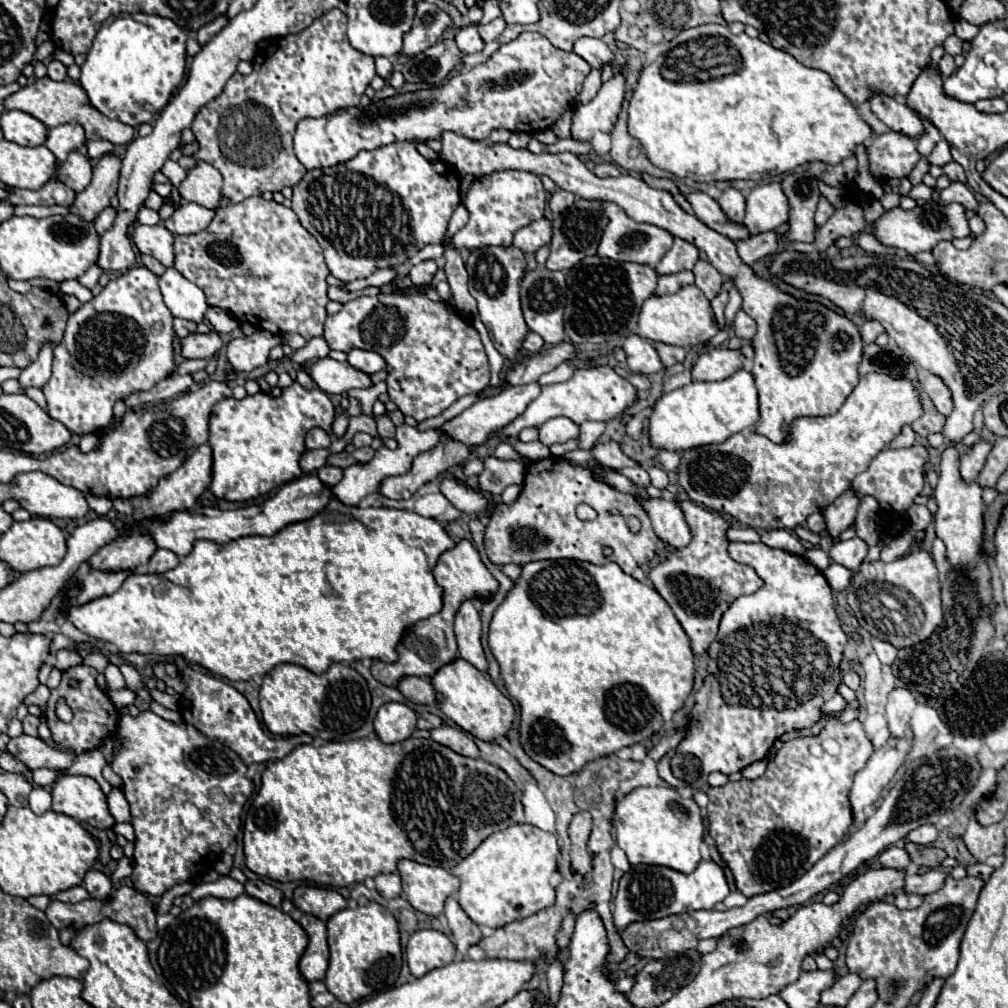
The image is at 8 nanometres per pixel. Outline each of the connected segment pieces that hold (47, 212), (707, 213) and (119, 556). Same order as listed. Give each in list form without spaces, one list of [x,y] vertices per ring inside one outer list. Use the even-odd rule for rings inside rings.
[[[105,154],[99,164],[93,168],[93,180],[91,184],[75,196],[75,202],[71,206],[17,206],[17,216],[35,216],[35,218],[47,218],[53,214],[75,214],[85,222],[93,222],[109,204],[111,198],[117,194],[117,182],[119,182],[119,166],[121,158],[113,154]]]
[[[693,192],[693,194],[687,196],[687,200],[691,202],[695,216],[701,218],[701,222],[705,222],[709,228],[717,230],[719,234],[723,234],[723,236],[727,236],[731,240],[745,240],[745,238],[749,238],[747,226],[729,220],[727,214],[717,204],[717,200],[713,200],[711,196],[707,196],[703,192]]]
[[[135,530],[125,536],[119,536],[115,542],[107,544],[97,554],[93,554],[89,566],[101,572],[121,572],[121,570],[135,572],[137,568],[149,562],[155,550],[157,550],[155,542],[147,534]]]

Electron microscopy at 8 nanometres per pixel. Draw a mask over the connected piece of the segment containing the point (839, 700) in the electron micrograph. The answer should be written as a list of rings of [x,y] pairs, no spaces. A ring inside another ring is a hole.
[[[837,692],[831,700],[827,700],[827,702],[823,704],[823,708],[821,708],[821,716],[827,716],[827,714],[839,714],[839,712],[845,710],[845,706],[847,706],[845,698]]]

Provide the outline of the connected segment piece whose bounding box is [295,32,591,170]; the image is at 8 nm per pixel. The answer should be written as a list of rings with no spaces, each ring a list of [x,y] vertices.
[[[523,32],[515,40],[501,44],[499,50],[487,62],[453,74],[443,86],[433,86],[433,88],[425,88],[417,92],[399,92],[391,98],[371,102],[367,110],[345,108],[323,118],[299,120],[297,132],[295,132],[295,154],[299,162],[307,170],[311,170],[311,168],[327,168],[327,166],[347,162],[355,158],[361,150],[381,148],[399,140],[411,140],[411,142],[421,142],[429,138],[439,140],[445,130],[453,130],[471,140],[487,140],[491,130],[495,128],[505,128],[509,132],[535,134],[539,130],[551,128],[563,116],[563,112],[575,110],[577,94],[589,70],[591,66],[575,52],[565,52],[565,50],[555,48],[543,34]]]

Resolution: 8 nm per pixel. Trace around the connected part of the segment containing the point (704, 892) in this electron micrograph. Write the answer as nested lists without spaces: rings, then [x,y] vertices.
[[[701,860],[691,874],[675,872],[667,866],[639,864],[625,872],[619,882],[619,892],[613,900],[613,924],[617,930],[623,930],[631,922],[655,920],[695,910],[711,910],[717,902],[723,902],[727,894],[729,884],[725,878],[725,870],[713,860]]]

